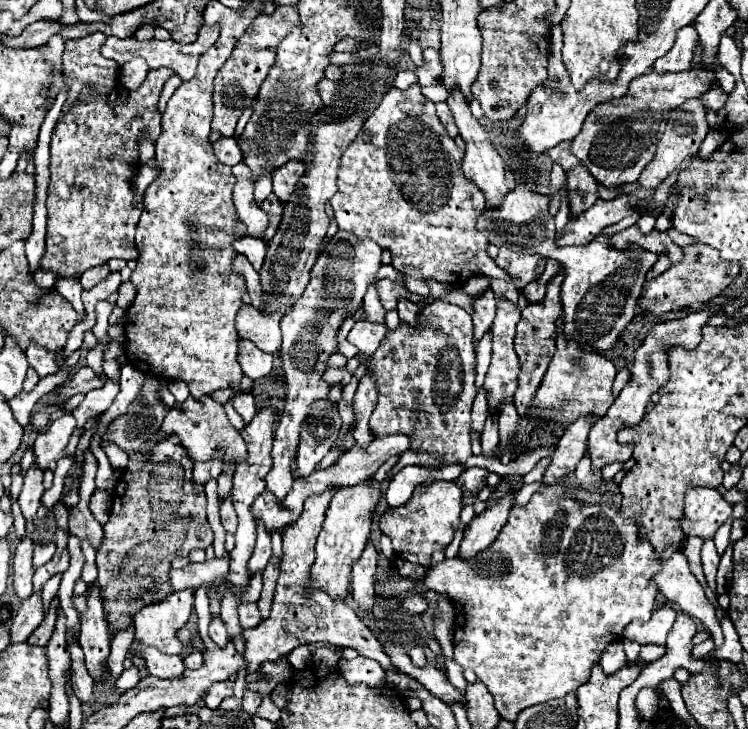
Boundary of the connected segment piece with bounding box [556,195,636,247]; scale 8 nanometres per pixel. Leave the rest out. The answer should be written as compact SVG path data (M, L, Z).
M626 195L612 201L598 199L596 205L568 221L568 225L562 229L562 235L556 237L556 245L588 245L588 241L592 241L592 237L596 237L604 227L618 223L622 217L628 217L634 211L636 209L628 207Z

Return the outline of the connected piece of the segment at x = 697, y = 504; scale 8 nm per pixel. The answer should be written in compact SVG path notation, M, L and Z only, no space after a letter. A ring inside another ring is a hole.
M692 487L686 491L684 517L680 527L686 537L712 539L730 513L732 505L722 499L718 489Z

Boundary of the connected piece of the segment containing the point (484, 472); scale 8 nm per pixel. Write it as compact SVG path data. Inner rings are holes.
M470 467L470 469L466 469L466 471L456 479L456 483L462 485L468 493L476 495L476 493L484 487L484 481L486 481L488 475L490 475L488 469L482 469L482 467Z

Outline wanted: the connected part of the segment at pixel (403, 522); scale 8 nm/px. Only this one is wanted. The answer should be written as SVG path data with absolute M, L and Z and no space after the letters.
M424 481L414 489L406 505L388 509L380 517L380 531L390 537L396 557L428 567L432 553L436 549L446 549L454 537L454 531L458 529L462 511L460 497L462 489L452 481Z

